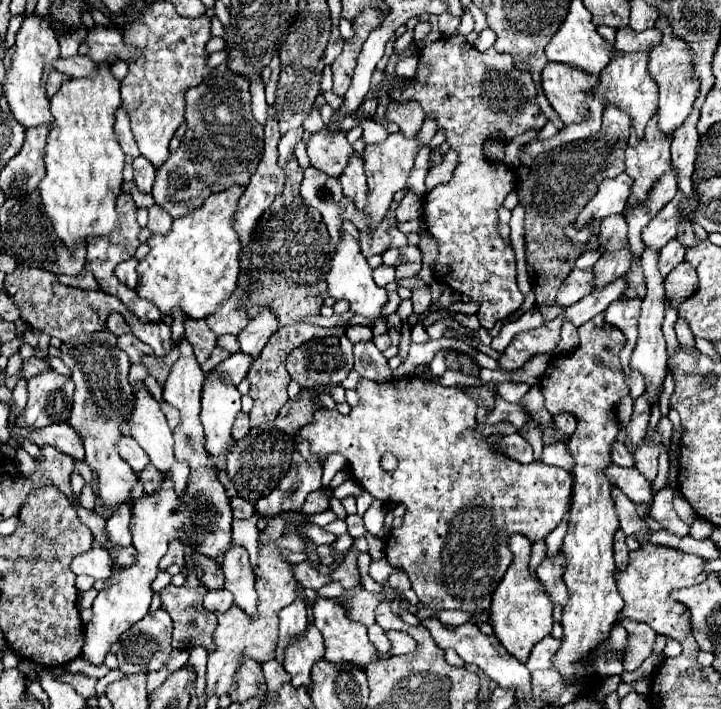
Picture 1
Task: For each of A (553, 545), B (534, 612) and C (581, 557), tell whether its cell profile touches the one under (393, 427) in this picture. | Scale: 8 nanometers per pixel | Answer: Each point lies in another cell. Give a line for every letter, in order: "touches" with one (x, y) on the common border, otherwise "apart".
A: touches (556, 525)
B: touches (509, 564)
C: touches (571, 492)

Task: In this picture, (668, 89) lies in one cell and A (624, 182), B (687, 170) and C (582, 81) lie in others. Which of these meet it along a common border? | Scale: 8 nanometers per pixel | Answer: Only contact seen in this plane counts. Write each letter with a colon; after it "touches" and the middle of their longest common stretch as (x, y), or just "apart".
A: apart
B: touches (682, 123)
C: apart

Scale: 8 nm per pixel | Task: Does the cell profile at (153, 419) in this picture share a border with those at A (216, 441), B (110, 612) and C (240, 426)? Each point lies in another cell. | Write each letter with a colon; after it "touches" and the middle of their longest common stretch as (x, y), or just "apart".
A: apart
B: touches (181, 461)
C: apart

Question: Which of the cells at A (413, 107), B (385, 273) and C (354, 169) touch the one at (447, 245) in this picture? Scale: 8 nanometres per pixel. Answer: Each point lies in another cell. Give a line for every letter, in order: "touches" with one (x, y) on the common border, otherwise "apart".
A: touches (409, 100)
B: apart
C: apart

